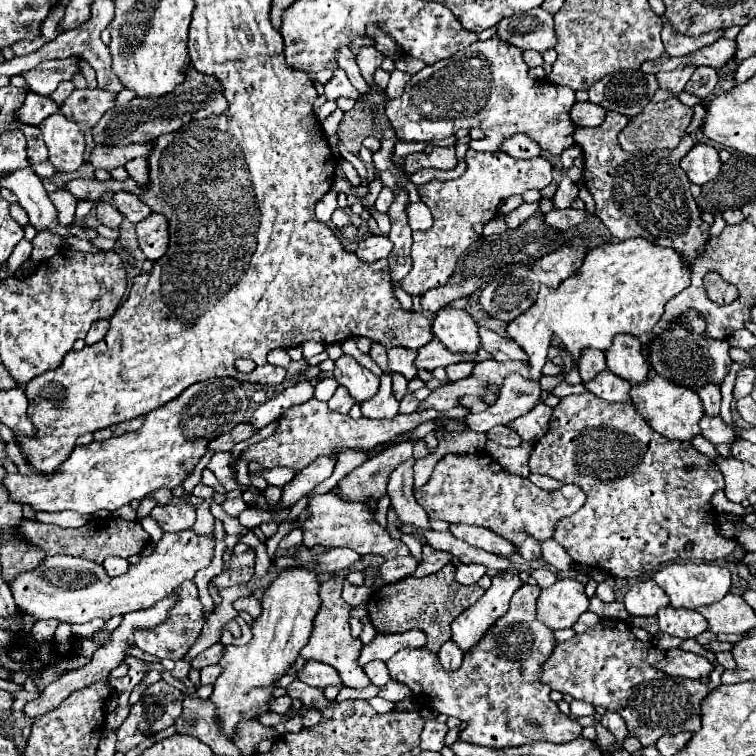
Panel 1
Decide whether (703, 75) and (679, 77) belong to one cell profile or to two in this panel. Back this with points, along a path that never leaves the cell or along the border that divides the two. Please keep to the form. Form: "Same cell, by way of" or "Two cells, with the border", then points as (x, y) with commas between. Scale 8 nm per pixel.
Two cells, with the border (684, 90), (686, 84), (691, 79), (693, 72), (696, 70), (697, 66)

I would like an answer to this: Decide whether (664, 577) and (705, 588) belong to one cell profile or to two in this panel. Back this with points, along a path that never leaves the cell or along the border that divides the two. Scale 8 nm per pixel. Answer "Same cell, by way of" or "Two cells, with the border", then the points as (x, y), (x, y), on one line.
Same cell, by way of (678, 589)

